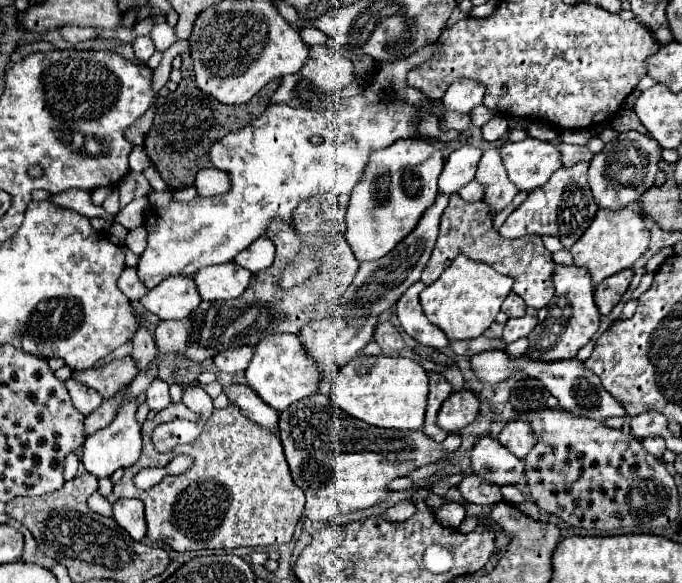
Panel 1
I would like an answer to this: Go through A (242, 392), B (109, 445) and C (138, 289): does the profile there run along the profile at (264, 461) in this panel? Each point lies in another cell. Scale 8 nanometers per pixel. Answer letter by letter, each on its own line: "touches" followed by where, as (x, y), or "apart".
A: touches (251, 421)
B: touches (141, 448)
C: apart

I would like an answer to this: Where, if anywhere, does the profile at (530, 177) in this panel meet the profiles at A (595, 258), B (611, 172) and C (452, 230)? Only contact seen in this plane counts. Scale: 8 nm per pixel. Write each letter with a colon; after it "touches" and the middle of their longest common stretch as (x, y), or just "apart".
A: apart
B: apart
C: apart

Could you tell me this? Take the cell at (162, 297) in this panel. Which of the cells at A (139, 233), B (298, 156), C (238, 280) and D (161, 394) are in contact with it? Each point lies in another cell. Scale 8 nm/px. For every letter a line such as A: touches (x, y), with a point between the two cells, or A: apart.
A: apart
B: touches (169, 277)
C: touches (197, 288)
D: apart

